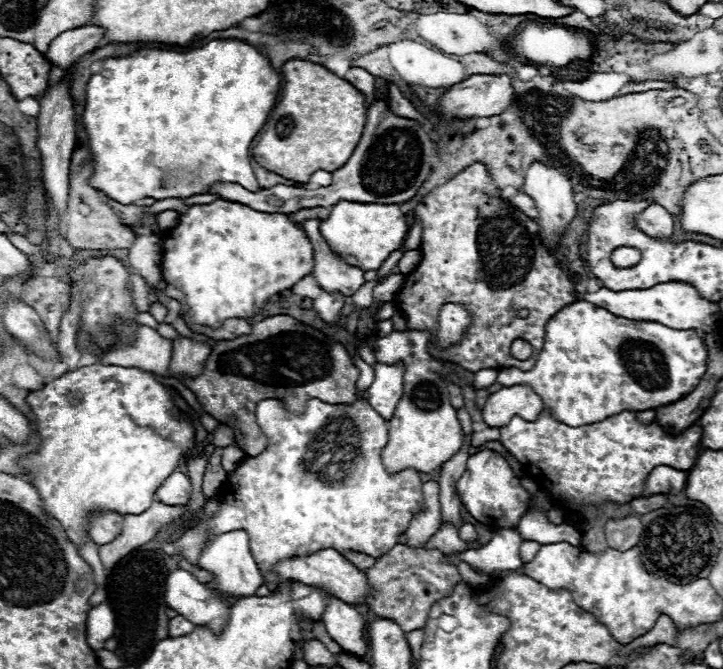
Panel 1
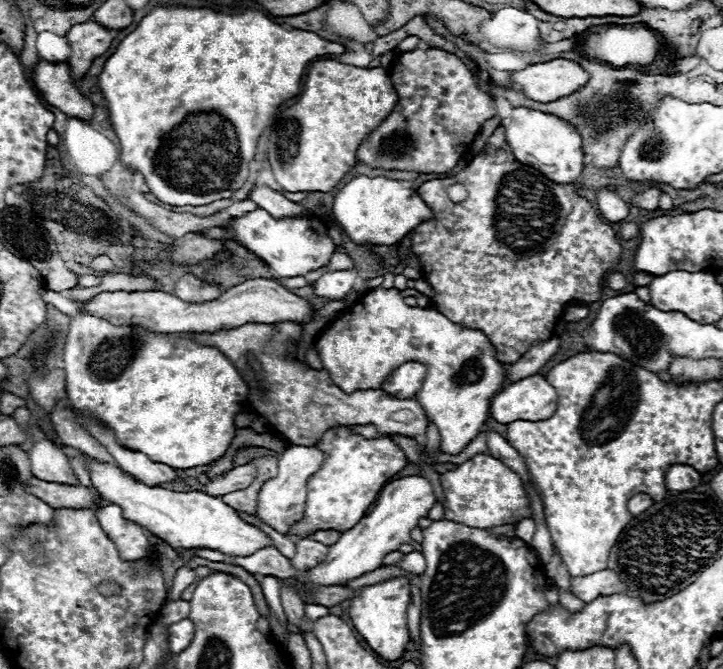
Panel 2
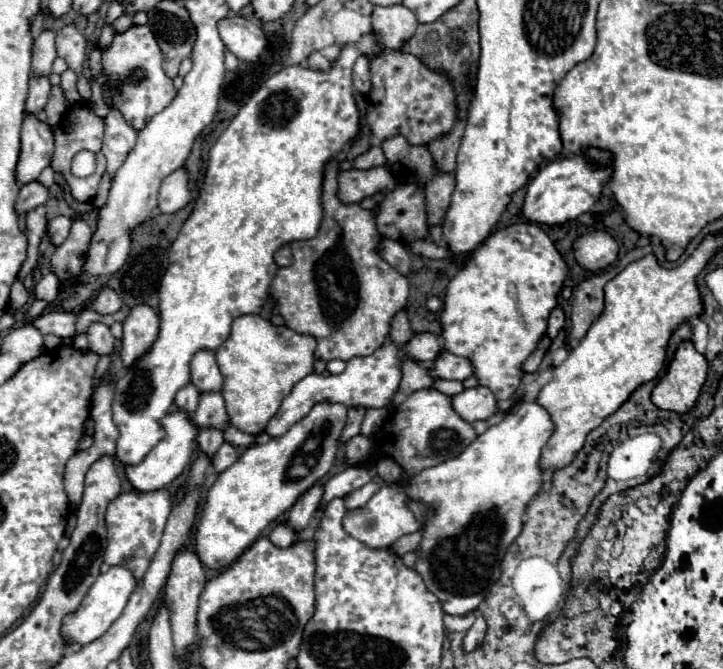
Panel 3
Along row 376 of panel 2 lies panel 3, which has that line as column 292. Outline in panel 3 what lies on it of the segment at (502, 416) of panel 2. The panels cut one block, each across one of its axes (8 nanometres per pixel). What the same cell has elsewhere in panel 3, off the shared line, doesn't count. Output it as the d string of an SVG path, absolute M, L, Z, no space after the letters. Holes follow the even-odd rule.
M278 524L272 532L270 532L270 542L276 544L278 548L288 548L292 546L294 542L298 542L298 532L292 528L292 526L286 526L286 524Z

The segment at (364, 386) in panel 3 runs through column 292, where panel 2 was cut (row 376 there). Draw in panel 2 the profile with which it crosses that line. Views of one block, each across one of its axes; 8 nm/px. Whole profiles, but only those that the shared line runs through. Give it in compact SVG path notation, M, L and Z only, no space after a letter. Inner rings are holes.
M406 362L398 366L380 386L386 394L396 396L396 398L412 398L426 376L426 366L420 362Z

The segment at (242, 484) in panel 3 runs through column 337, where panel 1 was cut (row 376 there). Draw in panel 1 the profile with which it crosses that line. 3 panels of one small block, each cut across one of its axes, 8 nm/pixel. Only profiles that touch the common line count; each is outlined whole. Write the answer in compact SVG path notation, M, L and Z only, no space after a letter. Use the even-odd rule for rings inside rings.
M392 330L386 336L378 336L368 342L374 356L382 364L404 364L404 394L402 410L396 410L396 418L386 422L388 444L382 450L382 462L388 472L400 472L404 468L414 468L418 472L432 472L452 458L462 448L462 428L456 418L456 410L448 400L448 390L442 386L450 382L450 366L428 352L430 332L422 330Z

